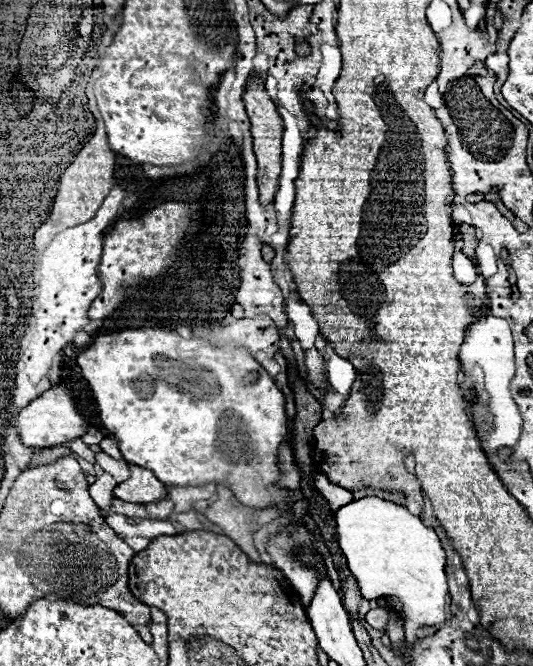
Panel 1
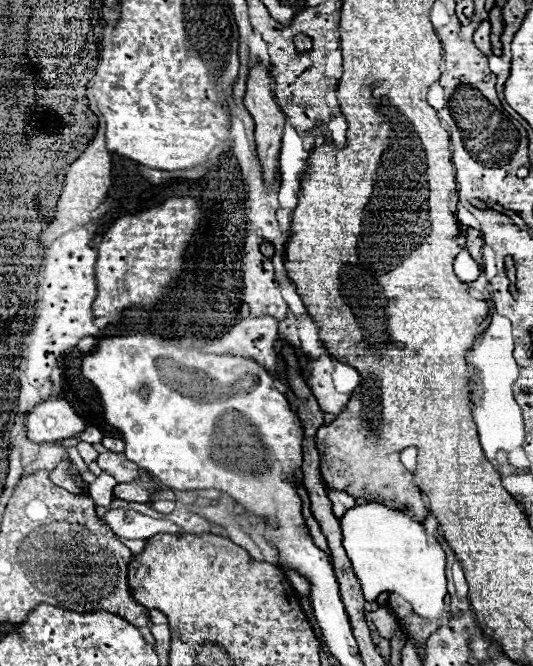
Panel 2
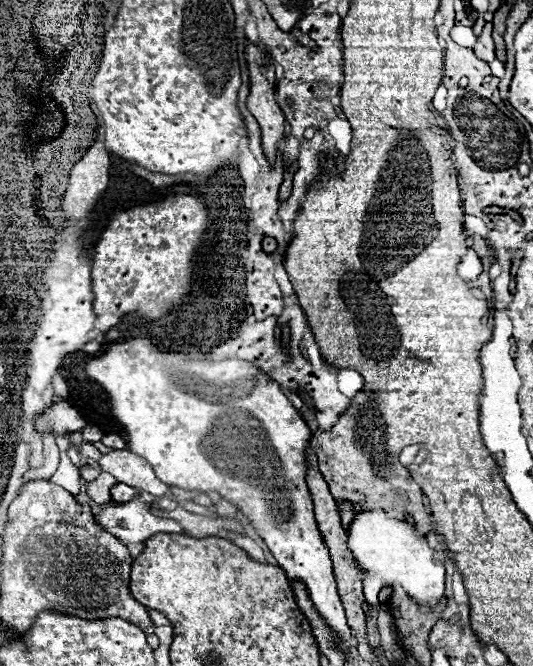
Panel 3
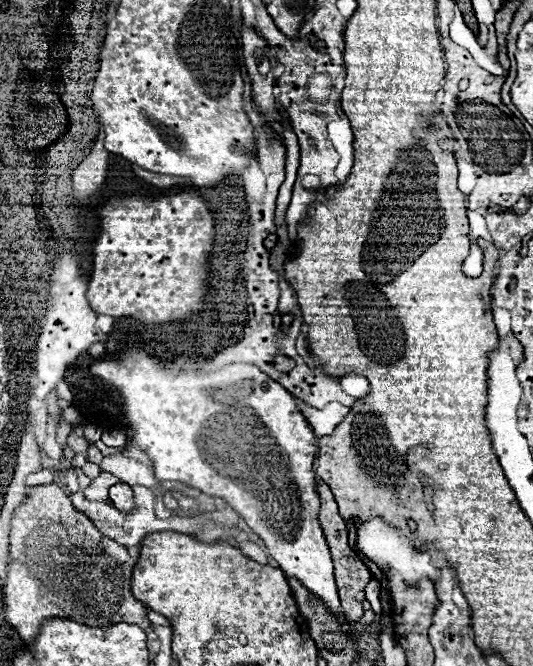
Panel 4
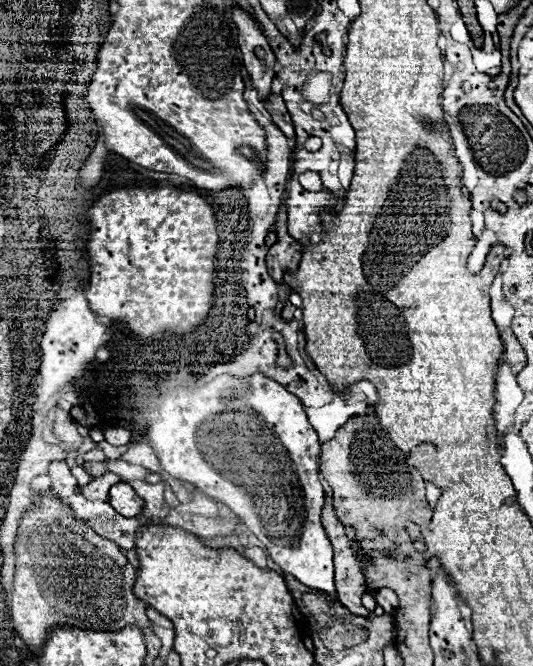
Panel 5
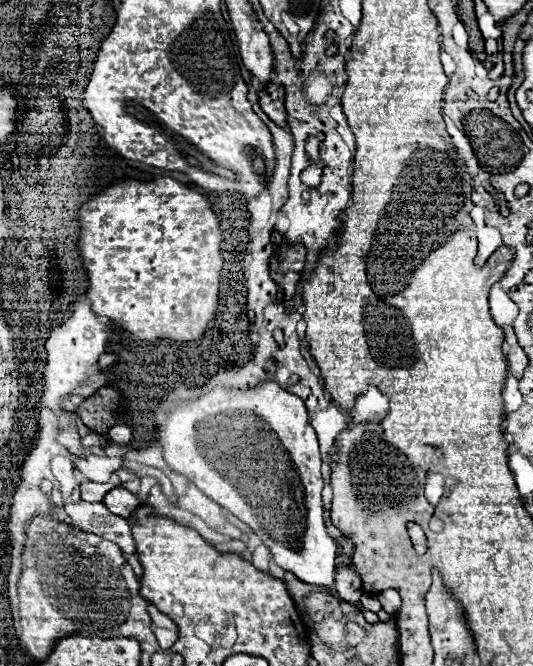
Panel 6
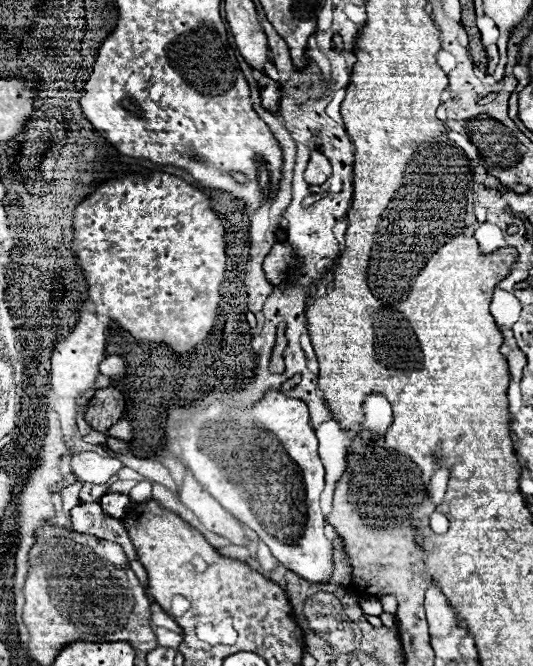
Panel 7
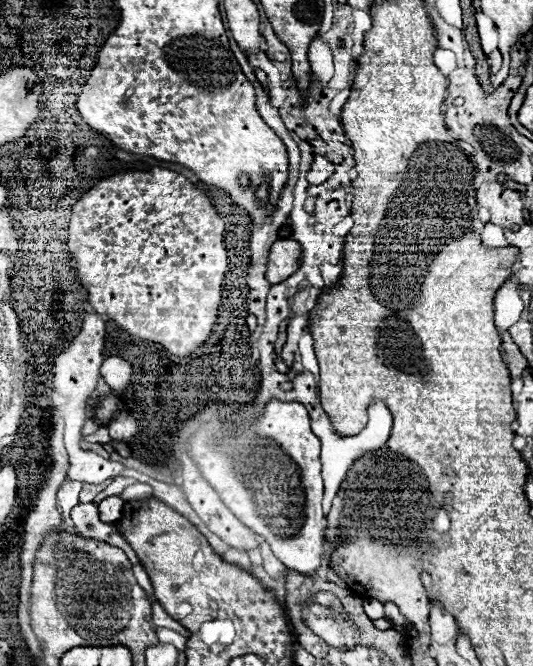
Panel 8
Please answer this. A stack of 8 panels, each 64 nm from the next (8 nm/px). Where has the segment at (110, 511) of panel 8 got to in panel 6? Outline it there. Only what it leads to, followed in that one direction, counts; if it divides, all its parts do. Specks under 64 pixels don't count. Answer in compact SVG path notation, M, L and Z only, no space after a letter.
M116 486L112 488L106 498L104 498L104 504L118 516L122 518L130 518L134 514L134 510L142 504L130 490L122 488L122 486Z

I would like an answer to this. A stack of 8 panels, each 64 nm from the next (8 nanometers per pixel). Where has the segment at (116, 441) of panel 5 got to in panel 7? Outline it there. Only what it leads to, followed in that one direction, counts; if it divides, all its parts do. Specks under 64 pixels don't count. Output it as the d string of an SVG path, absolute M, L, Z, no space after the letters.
M126 420L116 422L116 424L108 430L108 436L116 438L116 440L132 440L132 426L130 426L130 422L126 422Z

